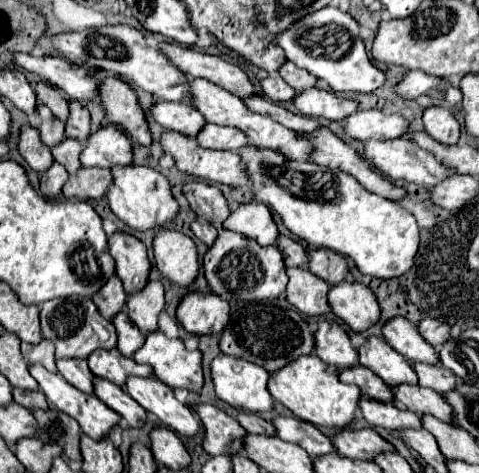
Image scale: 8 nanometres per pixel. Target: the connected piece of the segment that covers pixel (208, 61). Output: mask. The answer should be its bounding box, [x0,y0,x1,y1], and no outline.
[157,42,255,98]

